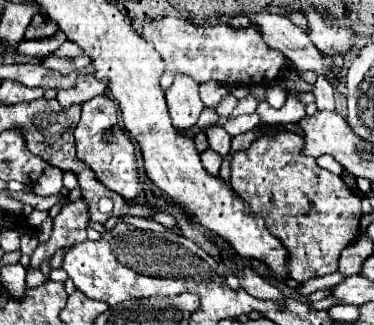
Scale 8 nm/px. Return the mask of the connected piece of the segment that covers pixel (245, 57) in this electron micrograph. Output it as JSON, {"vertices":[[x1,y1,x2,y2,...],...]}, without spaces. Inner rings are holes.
{"vertices":[[163,17,145,23,143,37,153,43,155,51,165,61,165,71,159,81,161,89,167,89,177,73,189,75,197,83,213,79,223,85,267,85,283,67,283,55,268,49,260,33,252,27,236,29,225,23,197,27,179,17]]}

